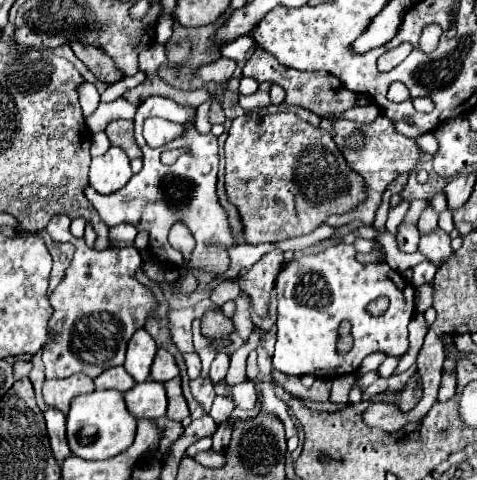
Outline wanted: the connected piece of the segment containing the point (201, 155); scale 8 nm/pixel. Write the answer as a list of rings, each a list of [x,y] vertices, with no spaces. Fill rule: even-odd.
[[[148,97],[140,107],[134,117],[134,133],[136,141],[144,153],[144,167],[138,175],[134,175],[124,189],[110,193],[110,195],[100,195],[94,189],[86,189],[86,197],[92,203],[92,207],[98,211],[100,219],[108,225],[114,227],[118,223],[130,223],[138,231],[146,231],[150,235],[150,249],[154,257],[168,265],[168,267],[182,267],[186,265],[192,271],[202,271],[212,277],[224,277],[226,271],[230,269],[230,255],[228,249],[234,247],[234,233],[228,223],[228,213],[220,205],[216,197],[216,181],[218,181],[218,143],[214,135],[200,135],[194,127],[190,127],[180,139],[160,147],[152,149],[142,137],[142,125],[148,117],[162,117],[168,121],[176,123],[186,123],[194,115],[194,109],[188,107],[178,107],[172,99],[164,97]],[[166,149],[186,149],[186,153],[174,163],[174,165],[162,165],[160,163],[160,153]],[[174,223],[184,223],[194,239],[196,239],[196,249],[190,259],[184,259],[180,251],[172,249],[168,243],[168,231]]]

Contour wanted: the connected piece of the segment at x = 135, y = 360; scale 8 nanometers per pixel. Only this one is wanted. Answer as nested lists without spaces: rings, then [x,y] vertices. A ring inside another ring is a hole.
[[[138,329],[128,343],[126,363],[124,363],[126,371],[134,377],[136,383],[144,383],[150,379],[150,365],[154,363],[156,351],[158,347],[152,335],[146,329]]]

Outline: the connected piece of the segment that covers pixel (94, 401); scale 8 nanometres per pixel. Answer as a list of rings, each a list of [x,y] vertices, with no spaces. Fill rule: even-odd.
[[[92,391],[86,395],[78,395],[72,401],[70,413],[66,415],[66,435],[68,445],[76,457],[82,459],[110,459],[118,453],[126,451],[136,433],[136,417],[128,413],[124,403],[124,393],[120,391]]]

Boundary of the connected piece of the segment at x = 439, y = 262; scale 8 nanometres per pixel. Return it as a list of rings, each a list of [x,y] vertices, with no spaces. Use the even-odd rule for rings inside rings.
[[[438,229],[430,235],[422,235],[418,249],[428,257],[428,261],[432,261],[440,269],[454,255],[450,241],[452,241],[452,237],[448,233],[444,233],[442,229]]]

